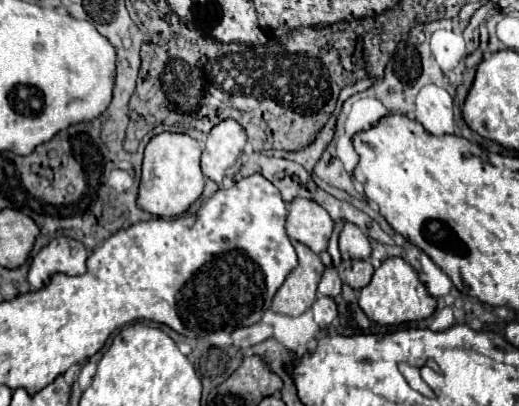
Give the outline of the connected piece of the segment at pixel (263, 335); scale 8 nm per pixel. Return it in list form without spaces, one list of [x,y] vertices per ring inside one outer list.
[[[255,323],[251,327],[243,327],[243,329],[233,331],[233,345],[239,349],[253,347],[261,341],[267,341],[269,337],[273,337],[273,327],[267,323]]]

